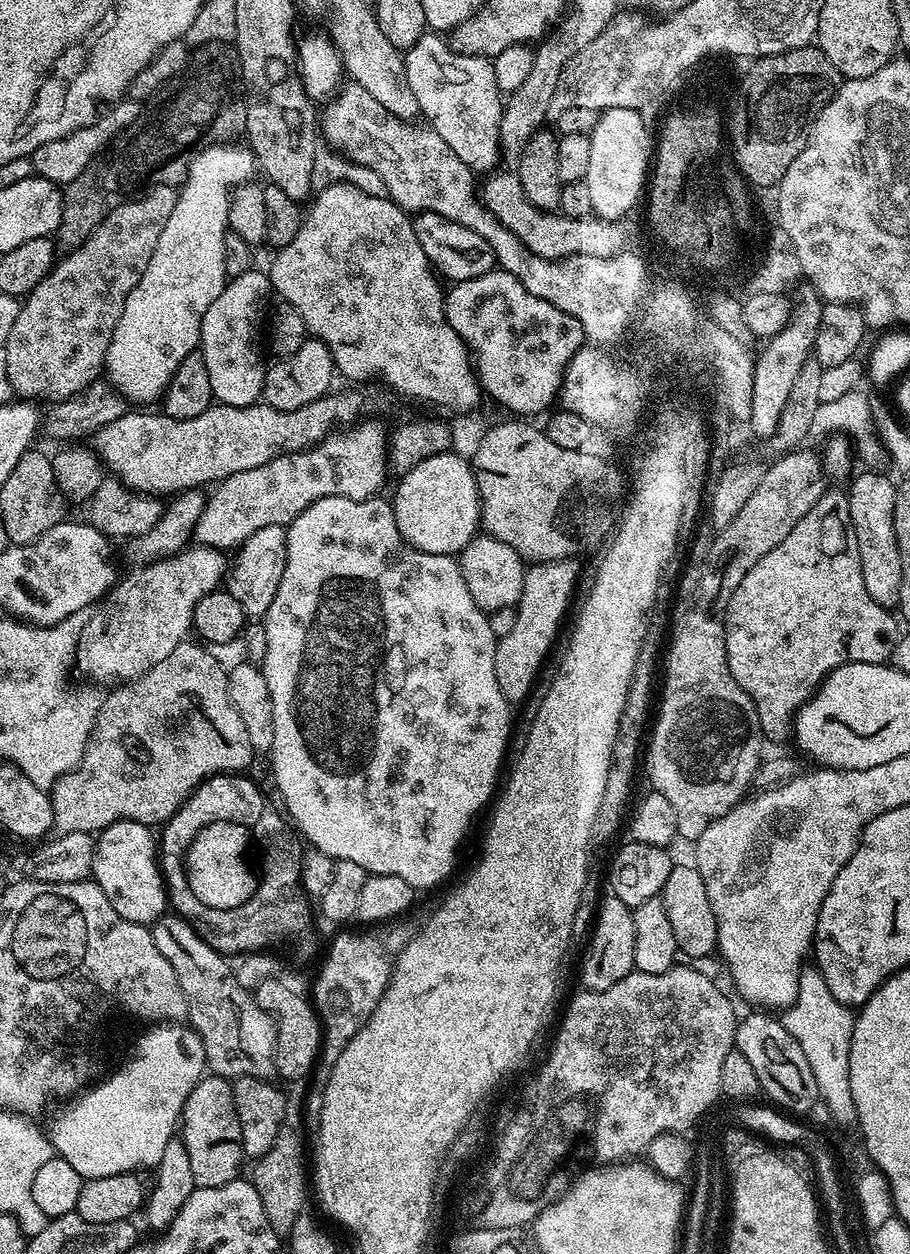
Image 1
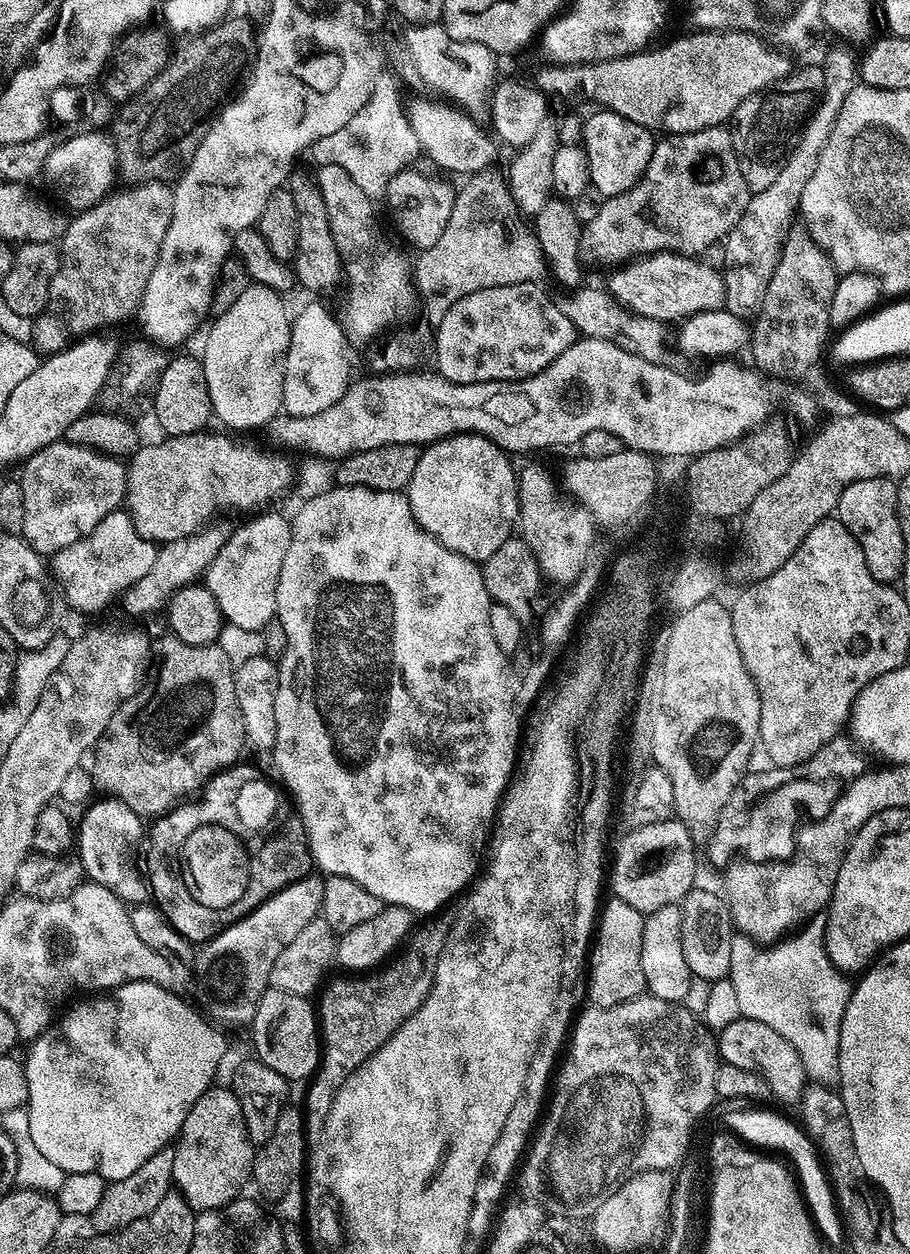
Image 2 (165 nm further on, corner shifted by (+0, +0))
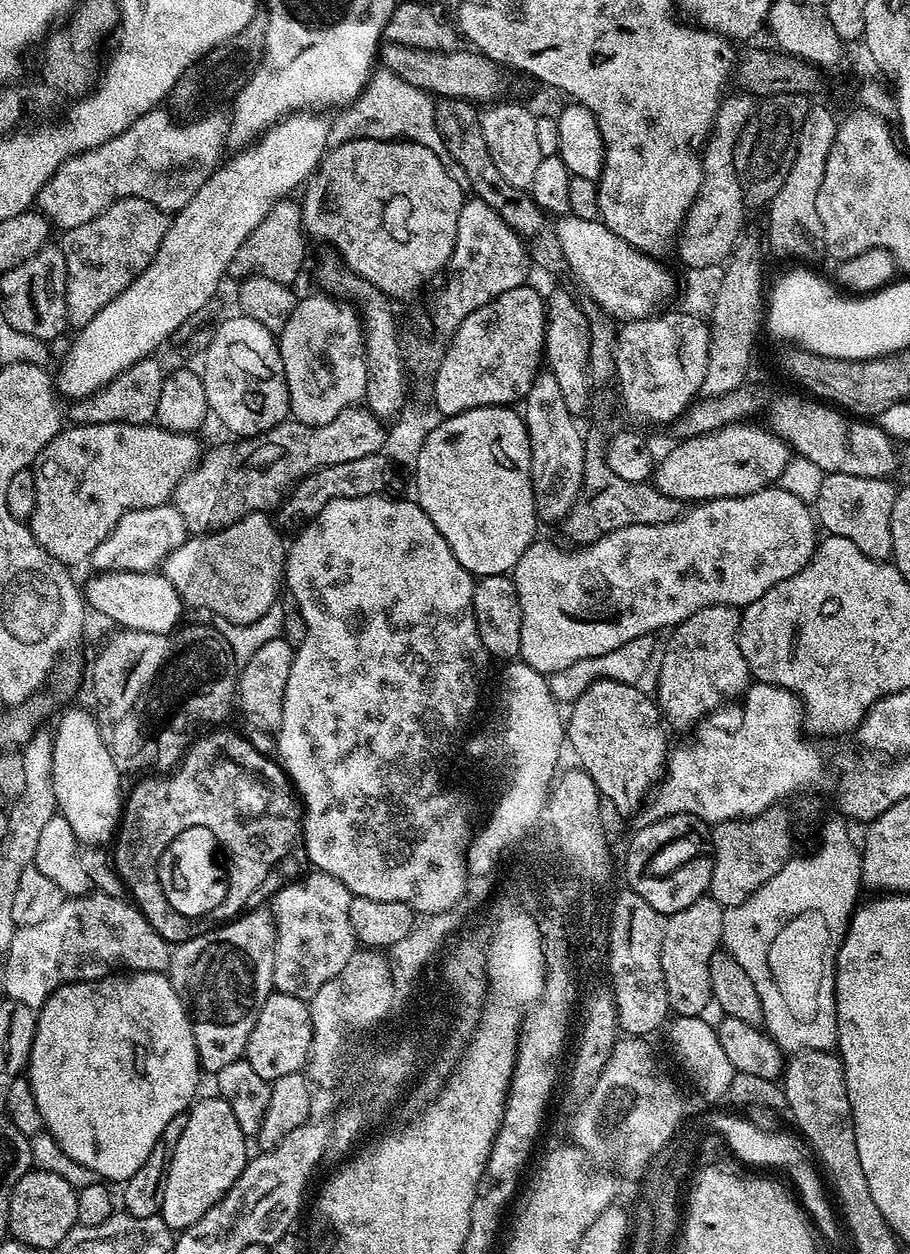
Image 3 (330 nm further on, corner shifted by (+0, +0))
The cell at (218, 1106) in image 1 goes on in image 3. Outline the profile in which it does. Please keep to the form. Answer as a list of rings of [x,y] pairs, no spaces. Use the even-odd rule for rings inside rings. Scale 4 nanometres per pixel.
[[[211,1094],[203,1100],[197,1099],[189,1107],[186,1118],[186,1130],[182,1130],[182,1138],[178,1138],[178,1146],[172,1151],[170,1170],[166,1178],[166,1194],[162,1197],[160,1217],[166,1222],[166,1226],[173,1230],[183,1230],[194,1226],[210,1206],[214,1206],[234,1186],[234,1182],[242,1174],[250,1159],[248,1144],[249,1137],[242,1134],[234,1114],[230,1110],[230,1102],[226,1102],[219,1094]]]

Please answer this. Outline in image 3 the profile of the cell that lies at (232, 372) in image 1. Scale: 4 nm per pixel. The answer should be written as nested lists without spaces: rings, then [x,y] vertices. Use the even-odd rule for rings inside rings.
[[[243,314],[235,315],[222,321],[220,325],[215,325],[210,346],[202,355],[202,375],[211,415],[217,416],[230,431],[237,432],[237,437],[247,438],[262,434],[289,419],[288,383],[284,377],[277,337],[266,330],[262,322],[254,322],[254,318]]]

